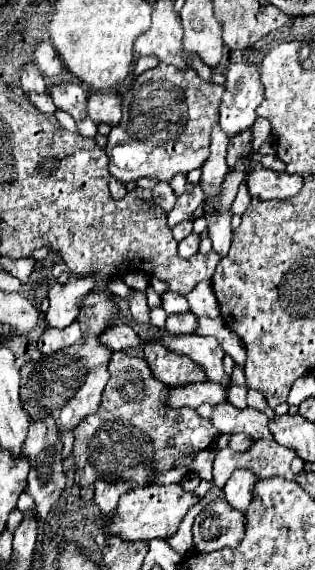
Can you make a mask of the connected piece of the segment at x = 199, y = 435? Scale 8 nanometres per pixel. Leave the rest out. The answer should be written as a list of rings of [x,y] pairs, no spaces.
[[[116,351],[110,359],[110,381],[104,389],[98,413],[80,421],[74,429],[74,483],[80,489],[94,487],[98,479],[126,481],[132,489],[154,485],[158,475],[174,469],[184,457],[196,455],[216,445],[220,431],[190,407],[170,407],[166,397],[170,387],[158,381],[140,357]]]

